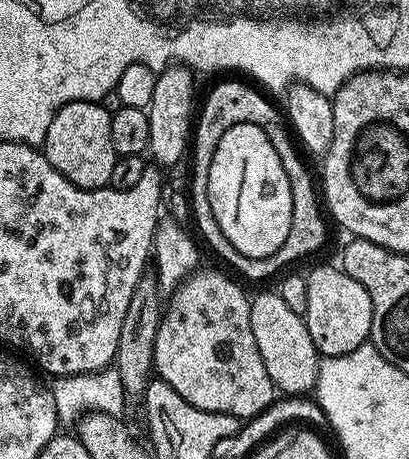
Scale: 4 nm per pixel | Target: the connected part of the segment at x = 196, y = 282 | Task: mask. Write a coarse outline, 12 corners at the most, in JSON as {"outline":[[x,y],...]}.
{"outline":[[198,267],[171,293],[153,370],[246,422],[275,389],[250,297]]}

